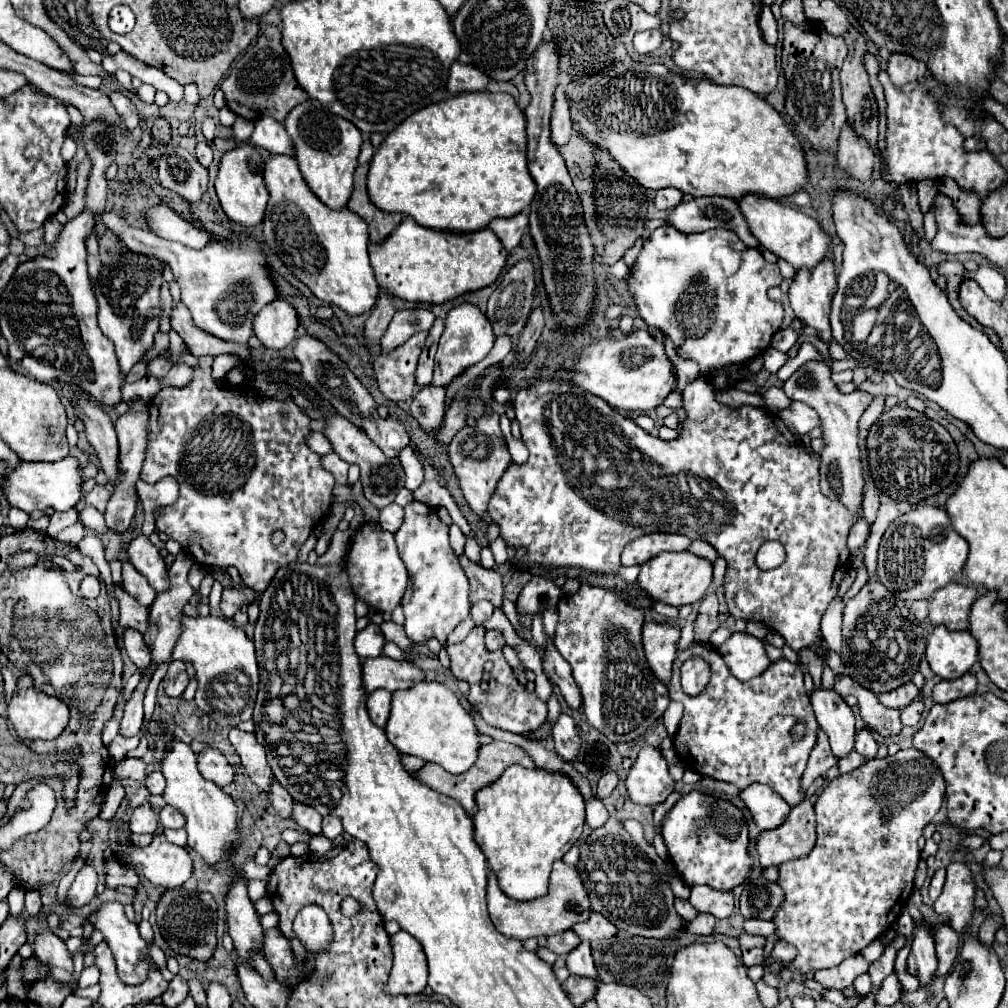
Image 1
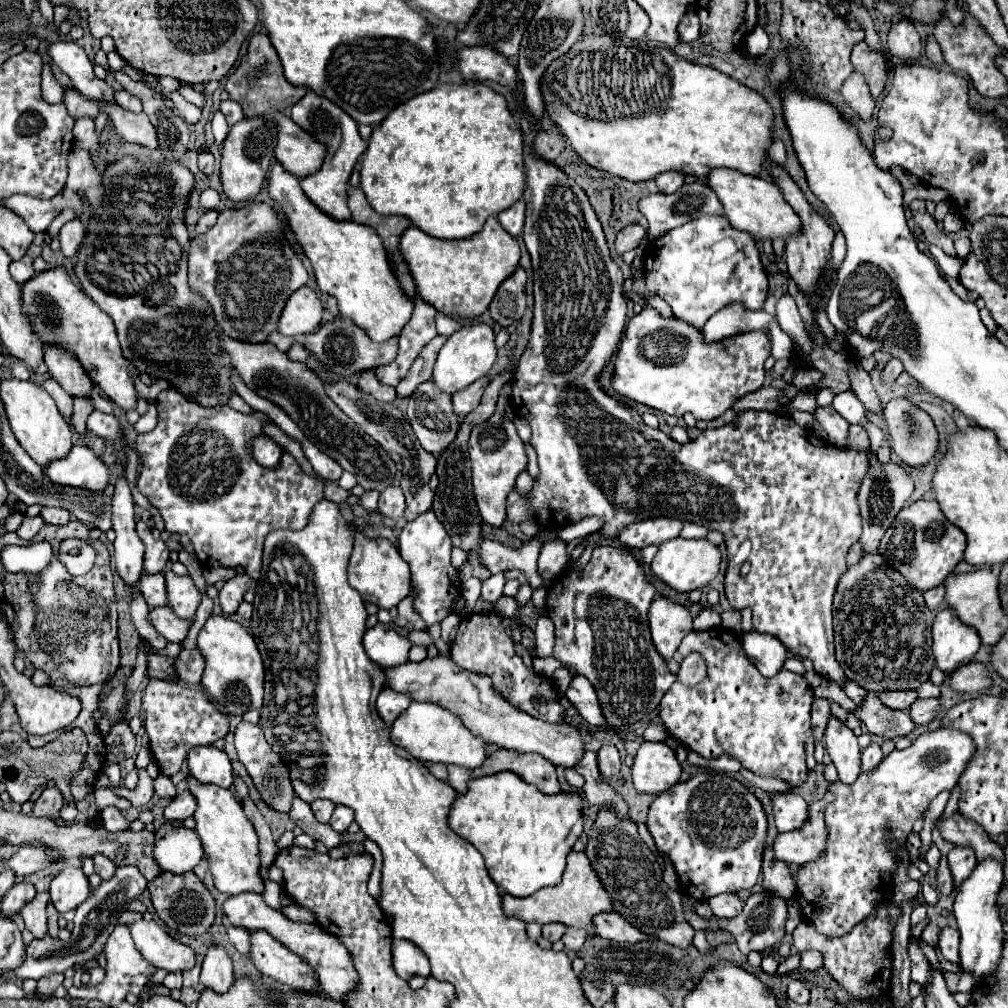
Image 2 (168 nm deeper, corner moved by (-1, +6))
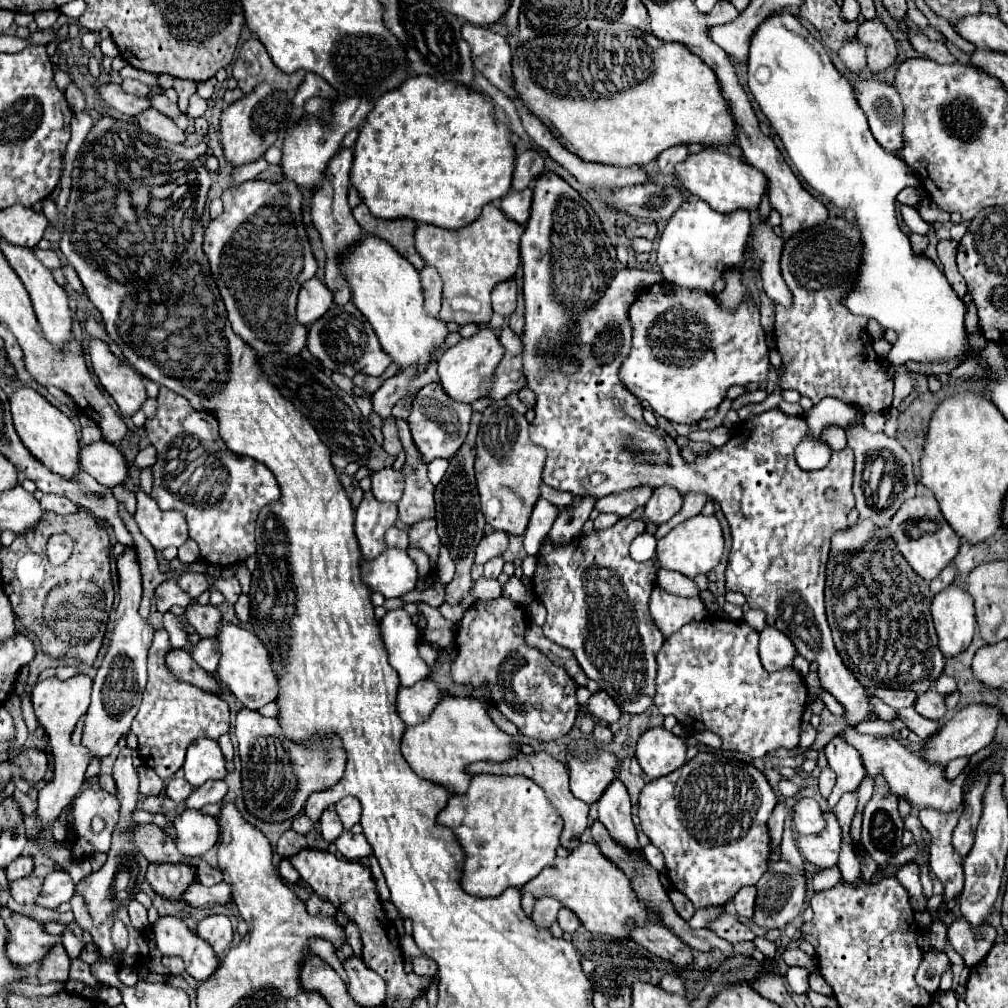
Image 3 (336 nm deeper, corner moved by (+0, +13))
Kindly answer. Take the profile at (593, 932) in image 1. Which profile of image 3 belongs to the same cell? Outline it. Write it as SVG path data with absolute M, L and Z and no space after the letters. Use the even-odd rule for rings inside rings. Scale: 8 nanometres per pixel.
M647 923L645 927L639 927L639 929L631 927L631 939L643 945L653 955L667 959L677 967L689 967L695 963L691 947L683 943L667 927L657 927L655 923Z

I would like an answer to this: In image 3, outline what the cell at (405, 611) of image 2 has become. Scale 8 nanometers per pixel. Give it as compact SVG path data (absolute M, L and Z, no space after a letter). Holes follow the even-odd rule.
M417 603L417 607L427 619L427 627L425 627L425 635L423 635L425 643L437 643L441 647L449 645L457 635L457 625L443 619L439 609L435 609L435 607L429 607L425 603Z

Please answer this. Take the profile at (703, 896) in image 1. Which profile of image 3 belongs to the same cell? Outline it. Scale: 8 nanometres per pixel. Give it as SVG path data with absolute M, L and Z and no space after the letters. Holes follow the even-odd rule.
M747 885L747 887L741 887L733 899L733 907L737 911L739 917L743 919L751 919L753 917L753 907L755 907L755 895L757 895L757 889L753 885Z

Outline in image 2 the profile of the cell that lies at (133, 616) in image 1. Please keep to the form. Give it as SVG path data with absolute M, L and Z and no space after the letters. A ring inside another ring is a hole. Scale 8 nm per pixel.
M168 606L160 608L150 608L148 612L148 622L160 632L168 642L182 642L188 634L190 620L182 620L174 616L174 612Z

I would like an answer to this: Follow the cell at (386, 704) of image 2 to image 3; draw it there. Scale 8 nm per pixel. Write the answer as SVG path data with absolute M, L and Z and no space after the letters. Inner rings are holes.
M423 679L421 683L415 683L415 687L401 687L397 695L397 713L401 713L401 719L407 725L419 725L437 707L437 703L443 699L443 691L439 685L431 679Z

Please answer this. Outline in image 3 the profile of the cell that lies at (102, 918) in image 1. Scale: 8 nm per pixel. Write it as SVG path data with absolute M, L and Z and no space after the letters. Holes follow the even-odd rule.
M159 917L153 925L153 935L157 949L163 955L179 955L185 961L187 973L199 983L209 979L221 965L213 947L193 933L183 919Z

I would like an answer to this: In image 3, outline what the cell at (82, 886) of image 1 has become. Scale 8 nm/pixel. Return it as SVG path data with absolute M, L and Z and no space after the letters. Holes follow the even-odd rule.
M53 871L45 877L41 895L37 895L37 905L45 909L57 909L61 903L67 903L75 893L75 883L67 871Z

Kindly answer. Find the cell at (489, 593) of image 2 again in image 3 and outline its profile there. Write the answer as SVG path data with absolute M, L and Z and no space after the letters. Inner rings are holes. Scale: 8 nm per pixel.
M493 557L493 559L489 559L489 561L485 563L485 575L487 575L489 579L497 579L499 573L503 571L503 565L505 565L505 559L503 559L503 557Z

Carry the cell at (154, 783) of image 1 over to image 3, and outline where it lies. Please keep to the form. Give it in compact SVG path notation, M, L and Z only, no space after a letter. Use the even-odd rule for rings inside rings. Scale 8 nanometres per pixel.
M171 779L167 783L167 789L165 791L167 791L167 797L169 799L173 799L175 803L181 803L181 801L187 799L187 795L193 791L193 787L185 779Z

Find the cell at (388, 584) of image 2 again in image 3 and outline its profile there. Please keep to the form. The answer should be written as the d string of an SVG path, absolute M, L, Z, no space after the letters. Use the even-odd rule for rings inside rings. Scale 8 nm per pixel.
M387 549L373 561L363 561L363 581L371 591L383 593L387 599L401 597L417 585L417 565L403 549Z

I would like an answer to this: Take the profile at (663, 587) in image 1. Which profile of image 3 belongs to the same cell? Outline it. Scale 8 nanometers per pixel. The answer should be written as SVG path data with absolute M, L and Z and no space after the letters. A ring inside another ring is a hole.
M699 513L679 523L677 527L673 527L663 539L657 541L657 561L665 569L683 573L691 579L699 573L709 573L711 569L715 569L721 555L723 555L723 533L721 533L721 525L715 515Z

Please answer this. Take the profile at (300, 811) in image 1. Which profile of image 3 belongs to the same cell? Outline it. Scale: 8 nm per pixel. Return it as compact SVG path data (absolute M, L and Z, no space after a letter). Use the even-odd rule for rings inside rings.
M327 807L321 815L321 837L327 843L333 843L335 839L339 839L343 835L343 823L335 811L335 807Z

